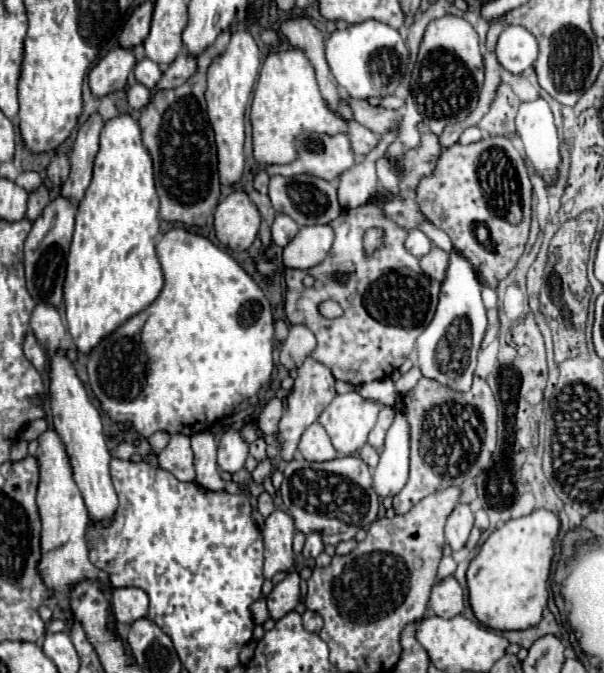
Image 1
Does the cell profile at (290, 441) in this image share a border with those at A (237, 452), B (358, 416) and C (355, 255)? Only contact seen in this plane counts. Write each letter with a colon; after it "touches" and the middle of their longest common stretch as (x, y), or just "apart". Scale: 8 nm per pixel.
A: apart
B: touches (326, 406)
C: touches (325, 366)

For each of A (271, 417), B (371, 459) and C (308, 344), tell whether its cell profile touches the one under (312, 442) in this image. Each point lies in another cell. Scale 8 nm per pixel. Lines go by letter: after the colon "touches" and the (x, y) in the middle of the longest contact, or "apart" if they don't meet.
A: apart
B: apart
C: apart

